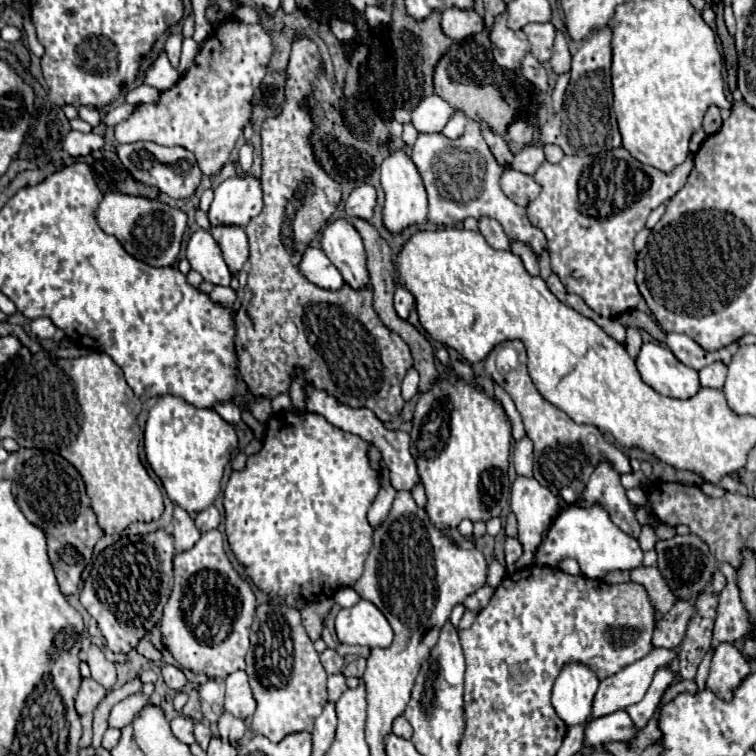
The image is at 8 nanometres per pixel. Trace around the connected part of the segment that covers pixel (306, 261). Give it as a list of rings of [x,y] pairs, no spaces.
[[[306,248],[298,262],[298,270],[308,282],[326,290],[338,290],[344,284],[342,274],[320,248]]]

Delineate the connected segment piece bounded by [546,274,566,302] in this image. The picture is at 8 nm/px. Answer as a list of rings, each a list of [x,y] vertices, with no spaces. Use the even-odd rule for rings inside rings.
[[[552,274],[552,276],[546,280],[546,284],[548,284],[550,292],[552,292],[560,302],[566,302],[566,290],[564,290],[564,286],[562,286],[562,282],[560,282],[560,278],[558,278],[556,274]]]

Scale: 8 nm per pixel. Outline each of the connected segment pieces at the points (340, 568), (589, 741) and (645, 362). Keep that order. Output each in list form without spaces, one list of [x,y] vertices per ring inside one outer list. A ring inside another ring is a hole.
[[[282,410],[282,412],[276,412],[276,414],[272,414],[268,418],[266,432],[262,436],[262,450],[252,454],[252,456],[248,456],[244,470],[232,470],[230,480],[226,484],[226,490],[224,490],[226,538],[228,538],[228,544],[232,548],[232,554],[242,564],[244,574],[262,592],[266,592],[270,598],[280,598],[280,600],[284,600],[286,606],[294,608],[296,600],[300,600],[300,598],[306,600],[306,602],[318,602],[318,600],[334,596],[340,588],[354,586],[354,582],[360,578],[360,574],[364,570],[364,560],[366,560],[366,556],[368,556],[368,552],[372,548],[372,526],[366,520],[366,512],[368,512],[370,504],[374,502],[374,498],[376,498],[376,494],[380,490],[380,472],[370,466],[368,450],[370,450],[370,444],[366,440],[362,440],[356,434],[350,434],[350,432],[344,432],[344,430],[332,426],[324,416],[320,416],[316,412]]]
[[[624,710],[612,712],[608,716],[590,718],[584,728],[584,746],[596,748],[608,742],[626,742],[636,734],[632,720]]]
[[[644,344],[636,358],[636,366],[642,380],[662,396],[688,400],[700,390],[698,372],[684,366],[672,350],[662,348],[660,344]]]

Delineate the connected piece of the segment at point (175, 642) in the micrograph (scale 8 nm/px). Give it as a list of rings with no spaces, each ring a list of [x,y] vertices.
[[[210,530],[202,534],[202,538],[186,552],[180,552],[172,560],[174,570],[174,588],[164,606],[164,616],[160,620],[162,640],[170,654],[176,658],[180,668],[192,670],[194,674],[206,674],[210,678],[226,678],[236,670],[244,670],[244,656],[250,648],[250,626],[254,620],[256,598],[246,580],[238,576],[232,568],[226,552],[222,534],[218,530]]]

